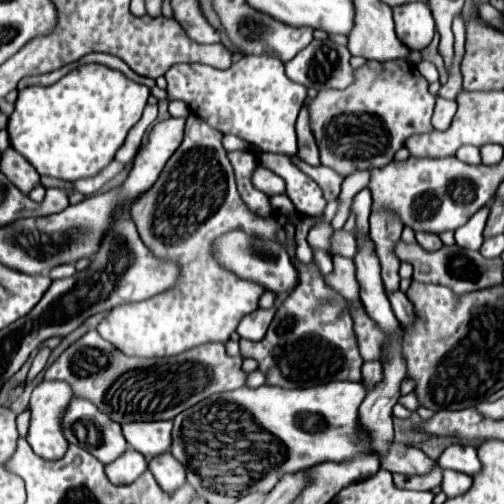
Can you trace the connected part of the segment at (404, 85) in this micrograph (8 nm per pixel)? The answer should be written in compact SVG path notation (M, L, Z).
M370 60L356 70L356 80L344 90L322 90L314 100L310 100L310 126L320 148L320 160L324 166L334 168L342 176L348 176L354 170L370 170L372 166L384 166L392 162L396 150L414 134L428 134L434 130L432 112L434 96L428 92L426 78L418 72L414 64L392 60L376 62Z

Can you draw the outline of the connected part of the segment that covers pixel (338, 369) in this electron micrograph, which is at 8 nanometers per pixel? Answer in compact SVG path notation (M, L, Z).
M292 258L292 262L300 266L300 284L276 310L260 342L240 340L242 356L258 362L258 370L266 376L266 384L270 386L310 388L332 380L362 382L360 368L364 360L358 354L348 300L326 284L324 274L314 262L302 264L296 258Z

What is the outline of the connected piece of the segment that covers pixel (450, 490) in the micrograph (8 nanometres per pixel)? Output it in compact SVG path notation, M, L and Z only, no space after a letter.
M446 470L444 472L442 492L448 498L456 498L456 496L466 494L470 490L470 486L472 486L472 478L468 474L462 474L462 472L456 472L456 470Z

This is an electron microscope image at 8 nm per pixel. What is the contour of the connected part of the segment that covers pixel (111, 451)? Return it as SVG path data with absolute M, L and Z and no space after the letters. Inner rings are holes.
M72 398L68 412L62 420L62 428L64 428L64 436L70 444L78 444L84 450L88 450L94 458L98 458L102 464L110 464L114 462L118 456L122 456L128 450L128 442L122 434L122 426L114 420L110 420L106 414L102 414L92 402L84 400L84 398Z

